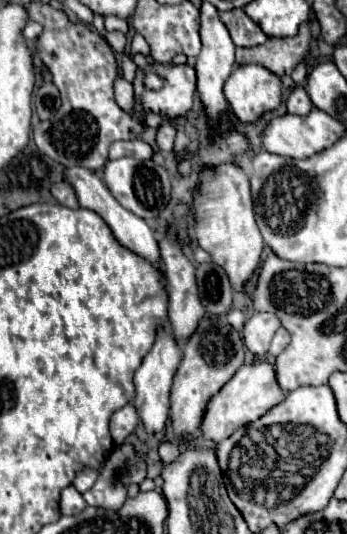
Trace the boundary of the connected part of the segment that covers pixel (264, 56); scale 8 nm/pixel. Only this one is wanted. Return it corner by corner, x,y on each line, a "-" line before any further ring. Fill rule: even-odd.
308,23
300,25
300,33
288,39
268,39
258,47
236,47
236,63
258,63
268,67
276,75
290,73
308,53
310,39

